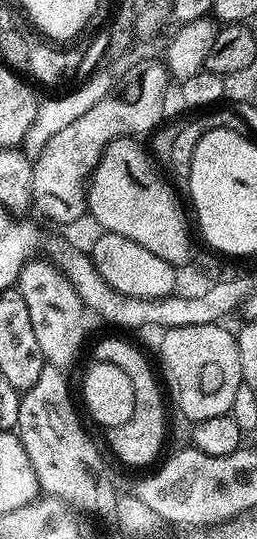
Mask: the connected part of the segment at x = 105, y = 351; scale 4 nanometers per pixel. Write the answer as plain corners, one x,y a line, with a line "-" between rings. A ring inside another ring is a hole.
121,337
103,338
94,347
93,353
92,356
96,360
115,363
119,371
126,373
127,379
131,379
131,388
135,394
135,411
131,411
131,419
127,419
127,423
119,423
119,427
108,430
110,451
125,465
150,464
149,466
152,466
162,456
161,448
165,445
165,435
167,439
167,427
165,431
166,394
163,392
163,385
158,374
155,369
155,374
153,374
153,369
149,366
148,359
141,354
140,347
124,341
-
161,389
163,394
161,394

